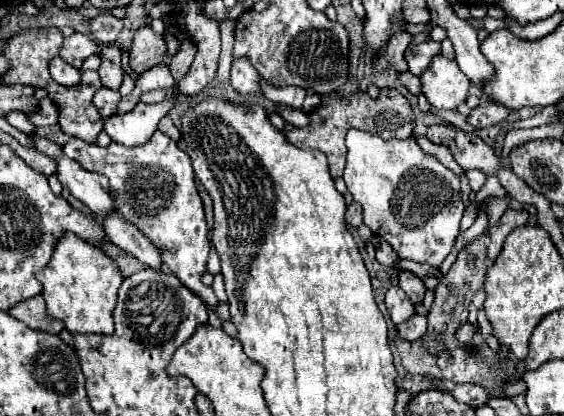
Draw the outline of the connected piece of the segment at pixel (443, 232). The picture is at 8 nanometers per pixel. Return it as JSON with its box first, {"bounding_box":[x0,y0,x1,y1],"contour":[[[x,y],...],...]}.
{"bounding_box":[342,130,464,268],"contour":[[[350,130],[346,148],[348,158],[342,178],[354,202],[362,204],[364,224],[382,236],[400,258],[438,268],[460,234],[464,204],[460,200],[458,176],[426,154],[414,136],[386,142],[370,132]]]}

